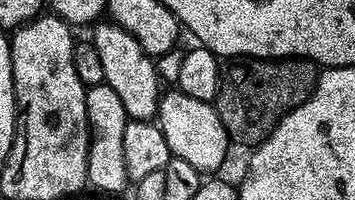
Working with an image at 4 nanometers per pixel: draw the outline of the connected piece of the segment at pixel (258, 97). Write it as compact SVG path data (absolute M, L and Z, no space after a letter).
M299 58L236 60L220 71L220 87L215 107L229 139L255 148L268 139L274 128L291 110L301 106L316 86L318 67L315 62Z

